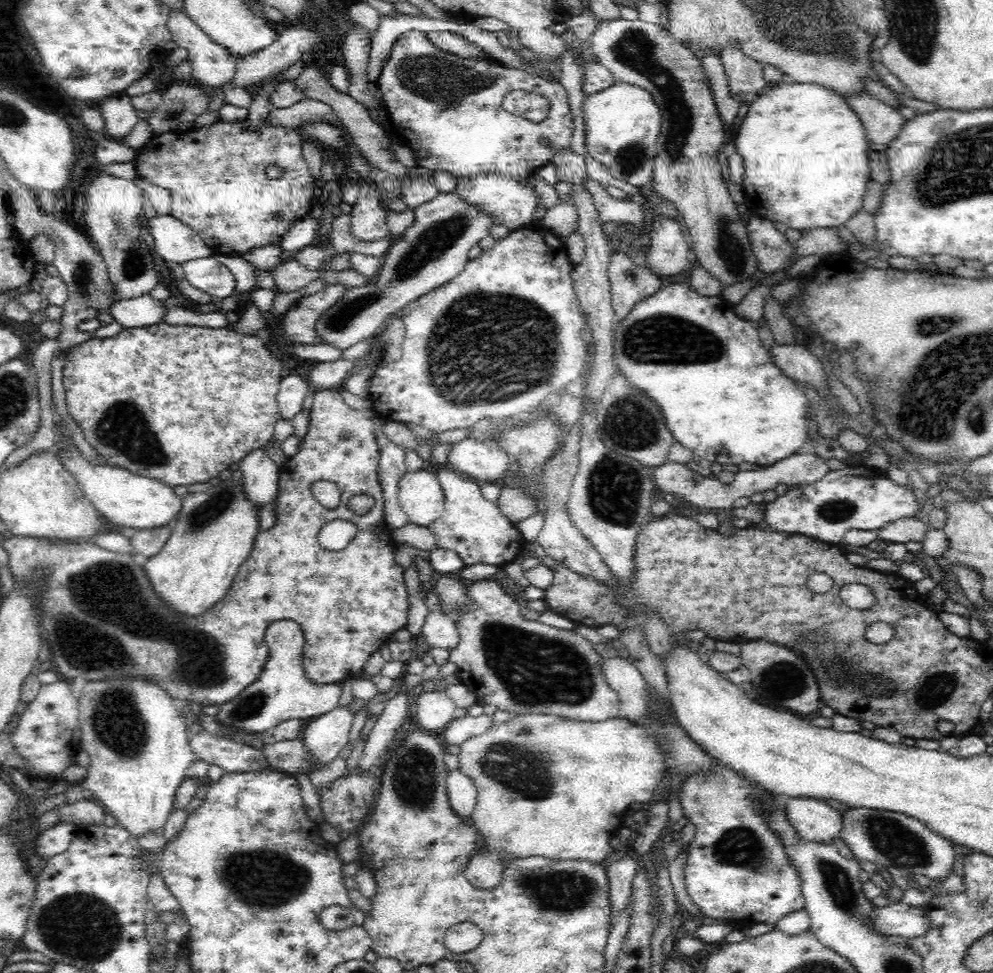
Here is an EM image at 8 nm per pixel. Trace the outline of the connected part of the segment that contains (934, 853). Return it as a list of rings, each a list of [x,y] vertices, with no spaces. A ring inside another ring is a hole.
[[[848,807],[841,814],[842,834],[855,860],[872,862],[878,869],[898,870],[904,874],[927,876],[935,883],[944,880],[954,868],[952,842],[931,831],[921,820],[897,812]]]

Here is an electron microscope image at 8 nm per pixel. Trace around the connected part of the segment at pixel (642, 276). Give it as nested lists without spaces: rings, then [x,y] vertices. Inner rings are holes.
[[[613,252],[607,276],[611,285],[614,322],[622,320],[635,304],[661,289],[662,282],[647,266],[635,264],[630,255]]]

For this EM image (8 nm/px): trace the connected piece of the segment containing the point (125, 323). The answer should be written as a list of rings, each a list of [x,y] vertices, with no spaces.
[[[144,294],[114,301],[108,313],[123,328],[140,328],[162,322],[167,311],[162,300]]]

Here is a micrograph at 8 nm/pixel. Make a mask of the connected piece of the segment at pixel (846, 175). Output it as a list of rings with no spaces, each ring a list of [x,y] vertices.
[[[780,82],[768,92],[757,95],[749,103],[749,109],[740,128],[736,132],[736,151],[744,159],[744,181],[742,187],[747,197],[747,204],[752,215],[768,219],[770,221],[782,222],[790,229],[807,232],[811,228],[830,228],[844,225],[845,222],[863,206],[863,198],[867,192],[866,183],[870,180],[870,167],[868,167],[868,144],[866,139],[866,130],[858,115],[853,111],[851,106],[845,101],[845,97],[840,96],[831,88],[826,88],[821,84],[800,84]]]

